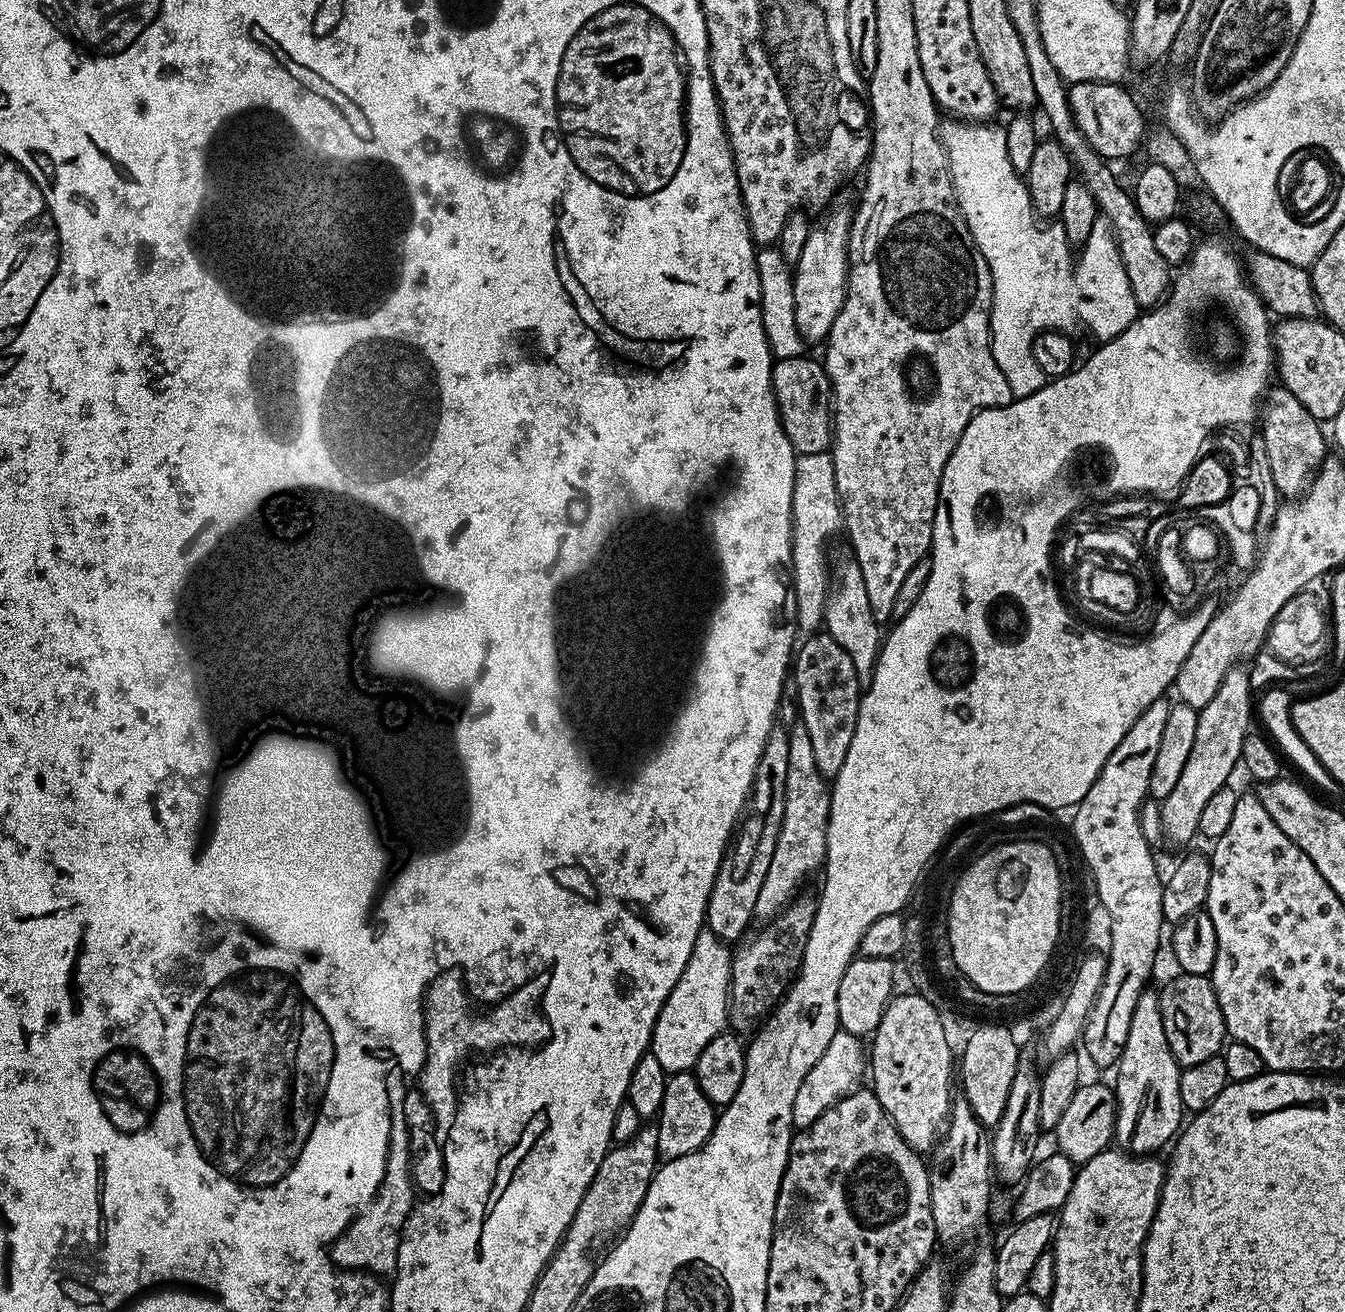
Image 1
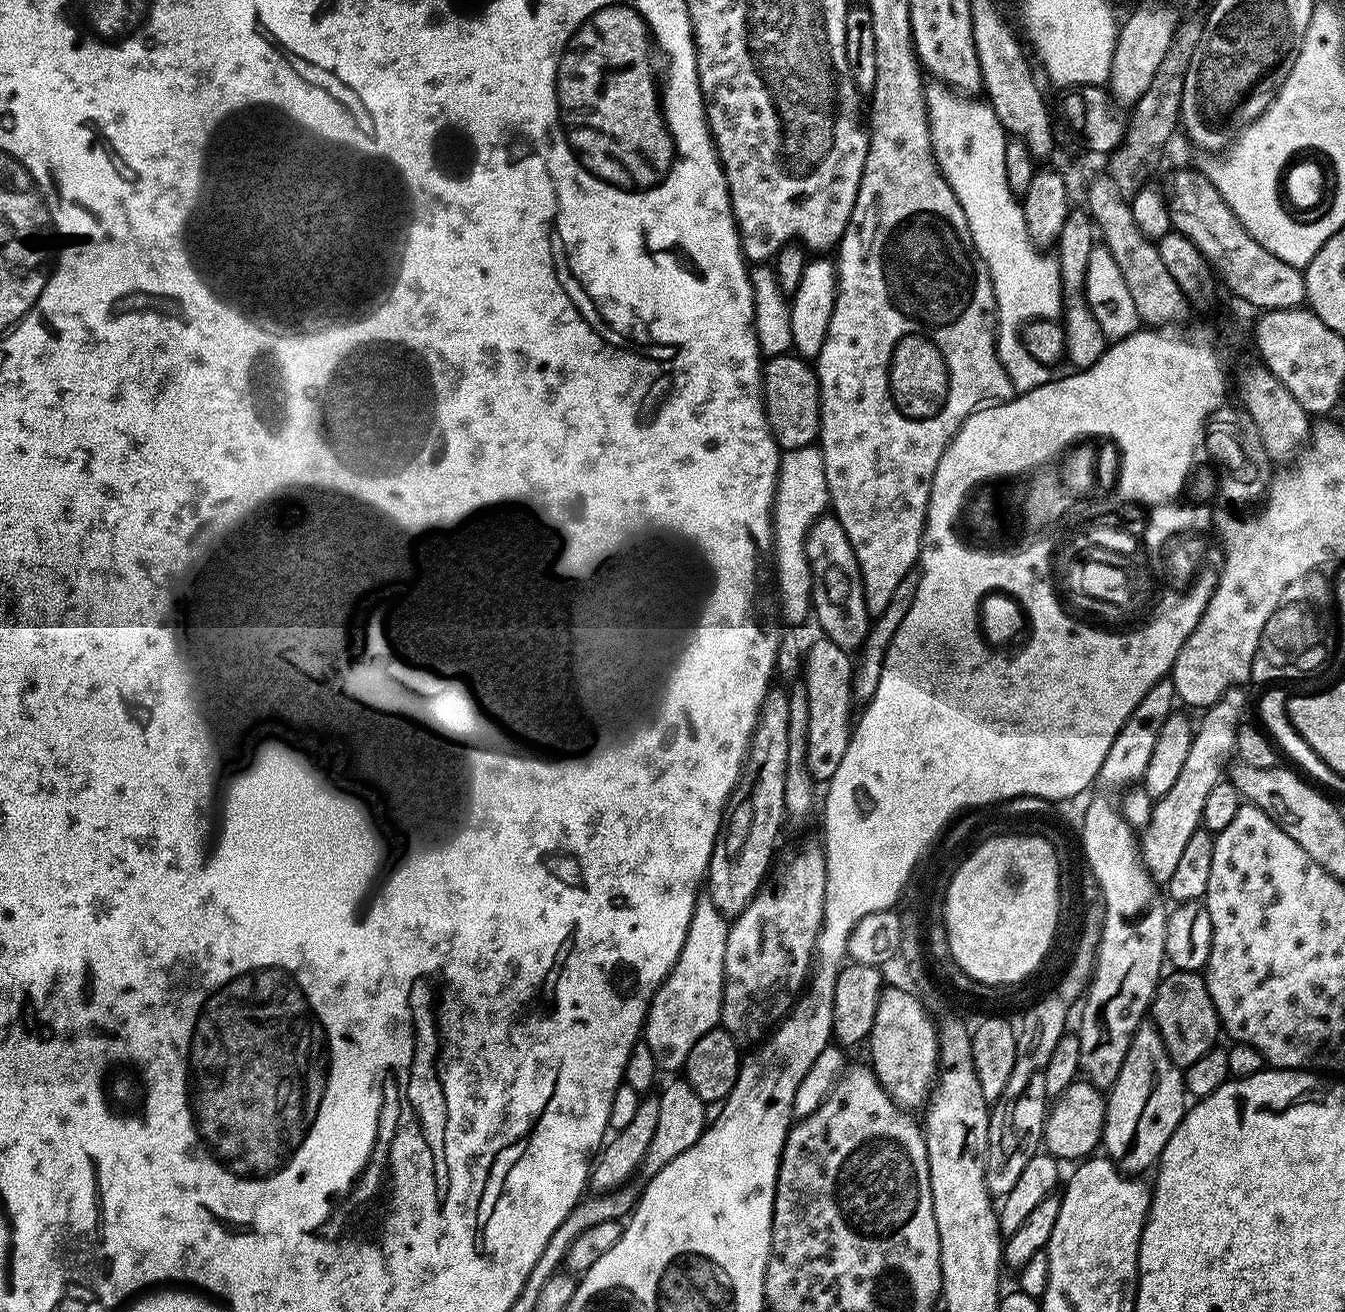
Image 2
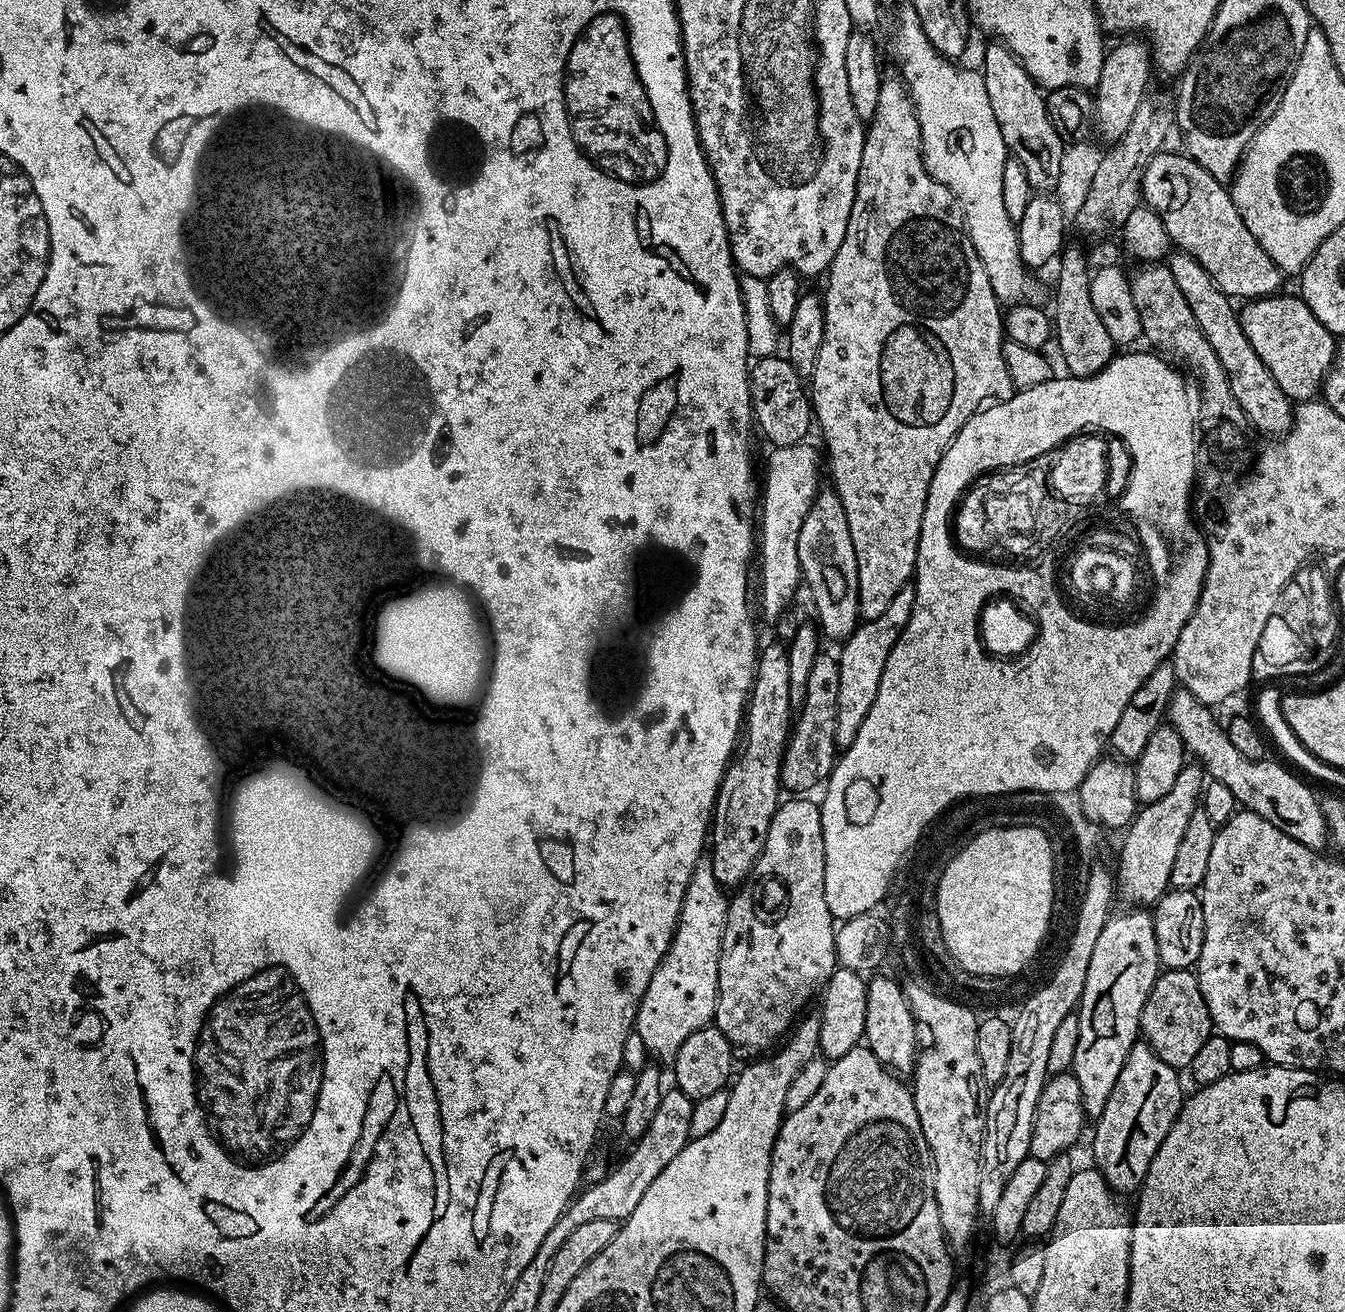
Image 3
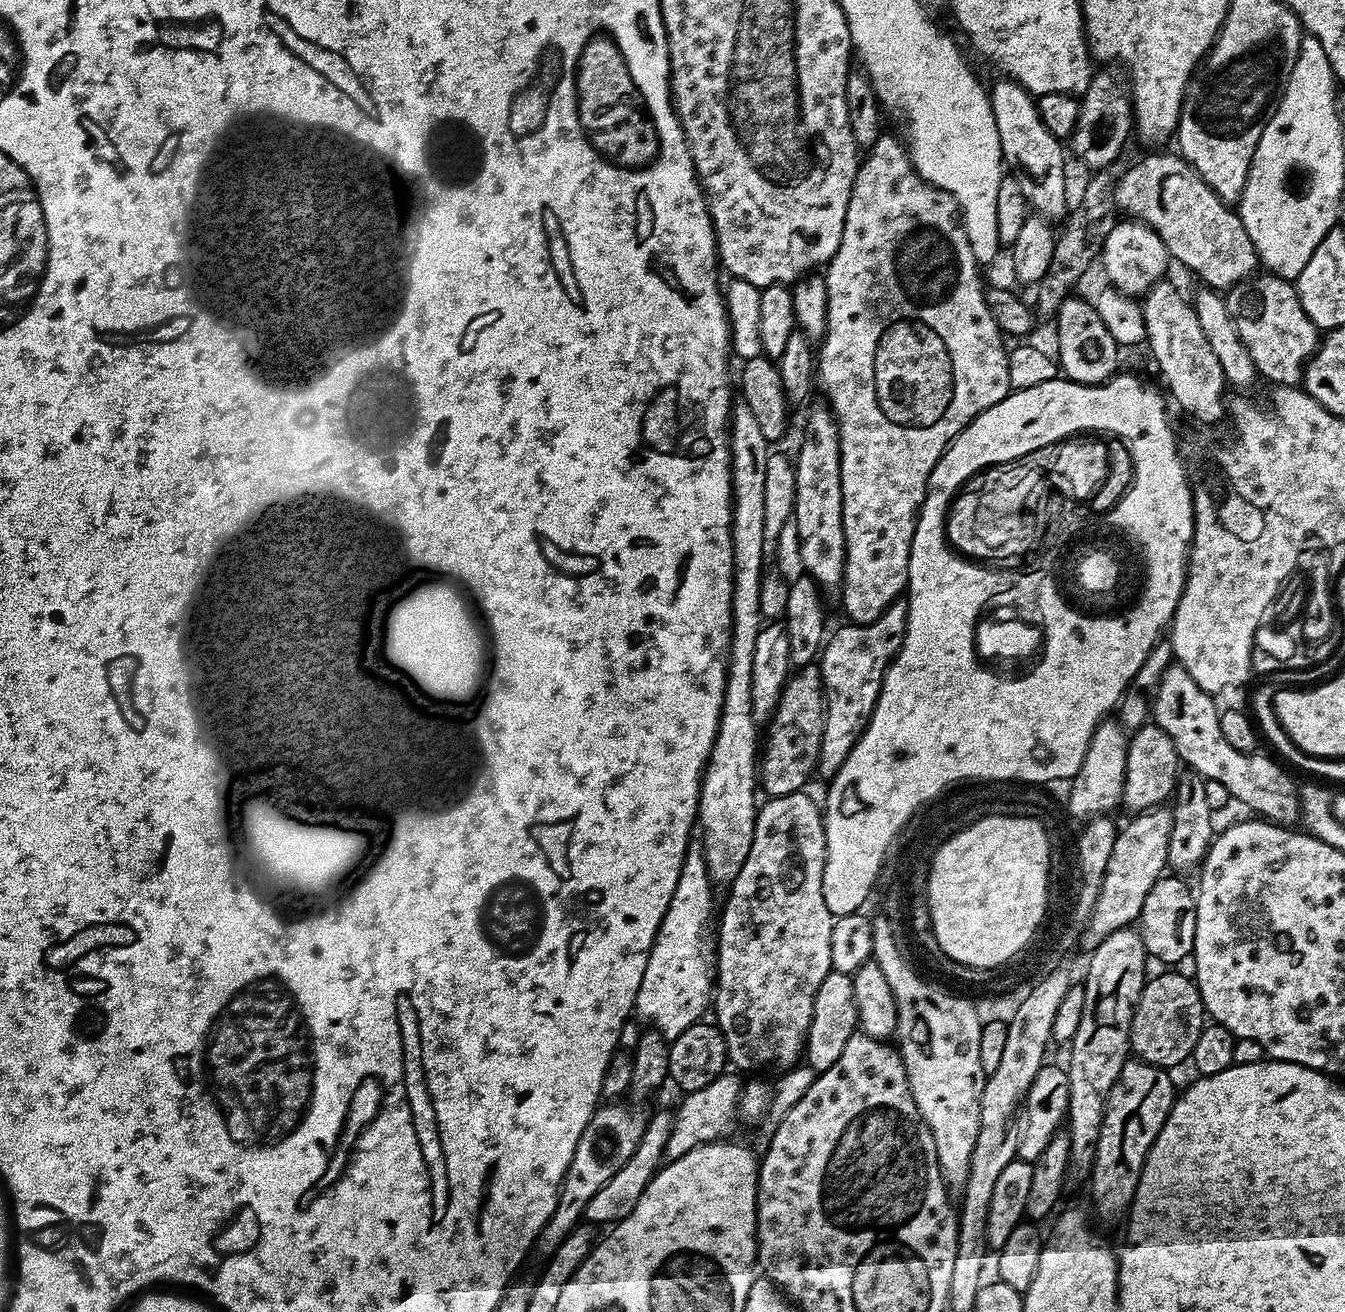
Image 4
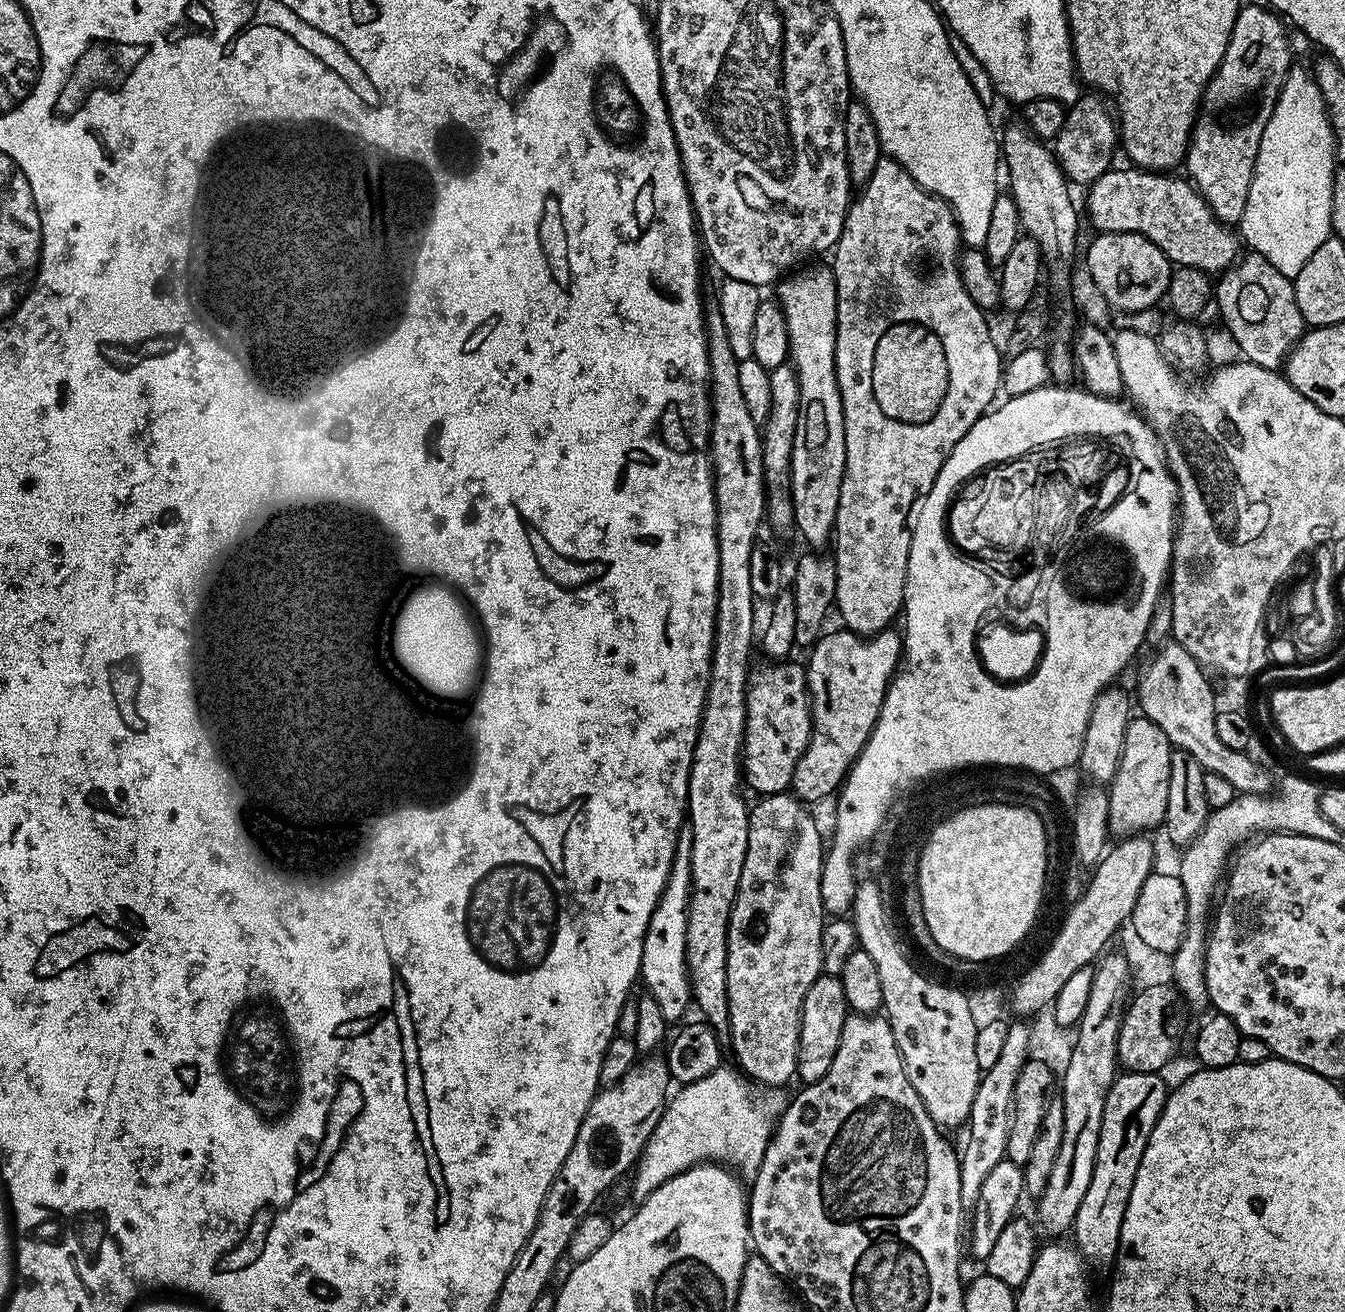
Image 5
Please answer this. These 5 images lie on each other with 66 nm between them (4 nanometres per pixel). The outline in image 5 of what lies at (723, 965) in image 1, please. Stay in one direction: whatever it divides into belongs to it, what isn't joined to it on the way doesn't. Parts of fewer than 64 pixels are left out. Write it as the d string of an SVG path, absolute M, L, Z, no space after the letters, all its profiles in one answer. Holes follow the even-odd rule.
M681 831L678 846L674 850L674 862L670 866L670 878L654 906L654 914L650 914L650 926L646 926L646 938L642 942L642 962L640 963L639 979L644 980L647 995L658 1002L658 1010L662 1010L664 1019L669 1022L680 1020L693 1003L692 984L688 980L686 966L686 922L688 921L688 899L692 893L692 875L690 874L690 850L692 849L691 831Z

